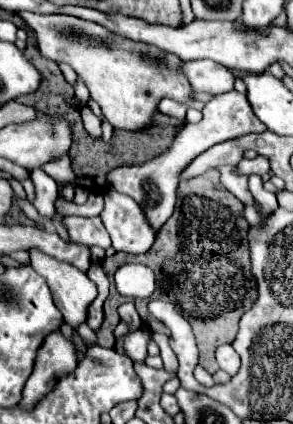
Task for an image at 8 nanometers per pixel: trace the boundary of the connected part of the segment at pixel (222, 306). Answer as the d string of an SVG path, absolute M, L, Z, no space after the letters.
M215 169L205 171L195 179L183 179L177 189L175 211L157 233L151 251L143 255L115 253L113 257L103 259L101 265L111 279L111 293L103 305L105 319L95 331L97 343L109 349L115 345L113 331L119 323L117 307L125 303L125 297L115 289L113 273L125 263L143 263L155 273L157 291L153 293L153 299L169 301L185 315L197 339L199 365L209 373L215 373L219 369L215 349L235 339L241 315L257 299L257 281L251 275L247 231L249 223L243 217L243 203L219 187L219 173Z

